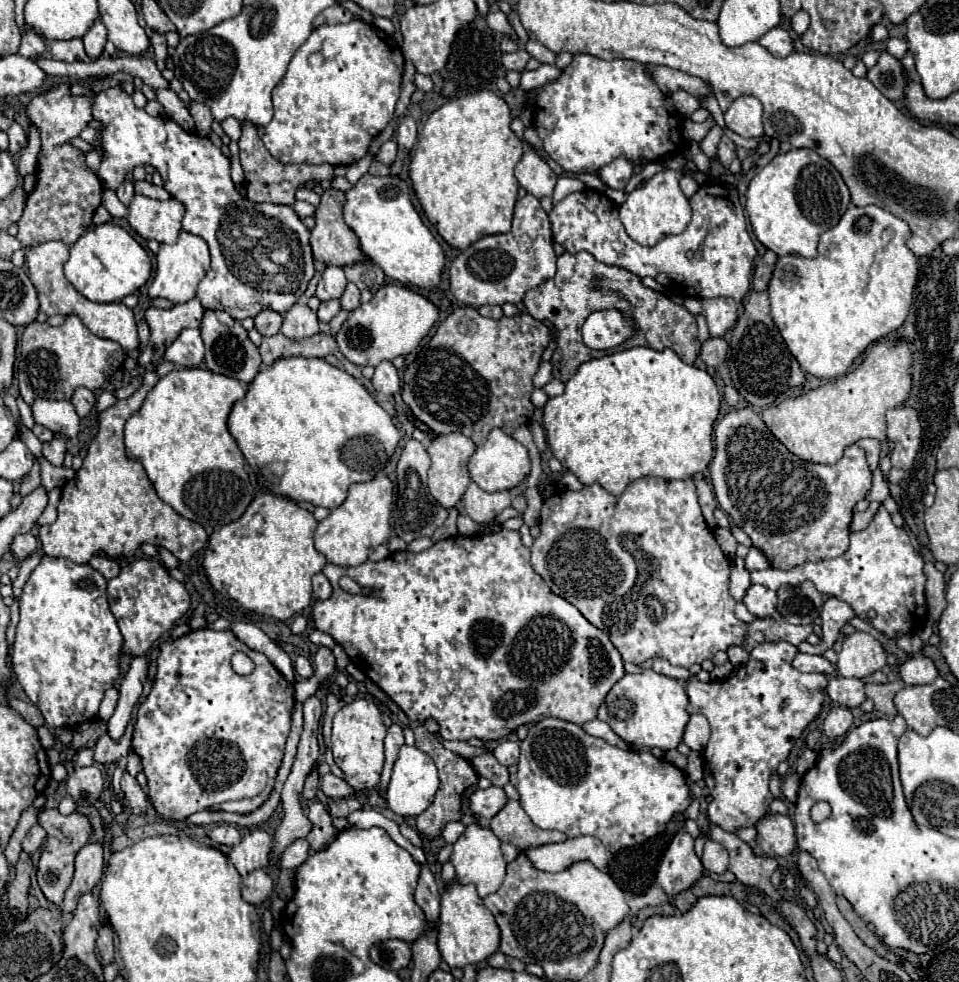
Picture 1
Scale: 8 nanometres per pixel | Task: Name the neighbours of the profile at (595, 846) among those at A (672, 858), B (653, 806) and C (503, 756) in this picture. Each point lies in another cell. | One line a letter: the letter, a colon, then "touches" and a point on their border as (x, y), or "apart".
A: apart
B: touches (594, 837)
C: apart

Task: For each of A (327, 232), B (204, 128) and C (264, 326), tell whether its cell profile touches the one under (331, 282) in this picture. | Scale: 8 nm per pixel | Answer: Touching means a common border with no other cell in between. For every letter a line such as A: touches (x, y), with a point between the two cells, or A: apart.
A: touches (333, 265)
B: apart
C: apart

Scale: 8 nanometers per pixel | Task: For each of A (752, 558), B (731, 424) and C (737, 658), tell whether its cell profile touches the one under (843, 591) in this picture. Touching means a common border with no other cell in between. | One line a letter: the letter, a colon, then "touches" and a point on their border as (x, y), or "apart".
A: touches (760, 569)
B: touches (814, 561)
C: apart

